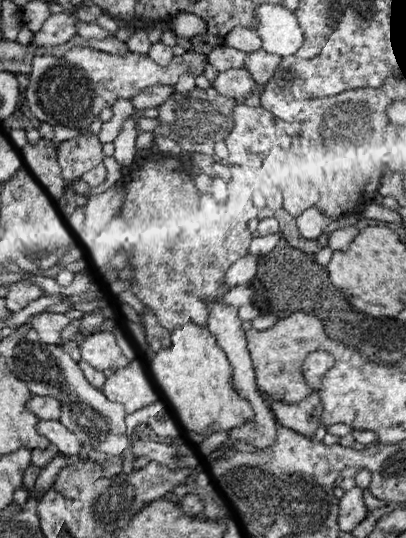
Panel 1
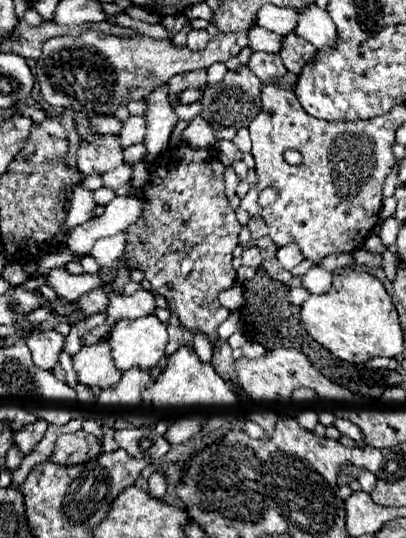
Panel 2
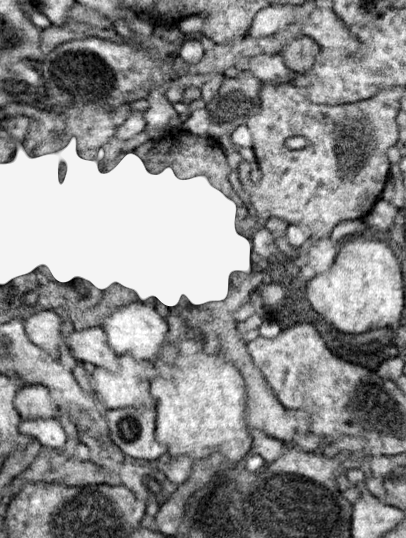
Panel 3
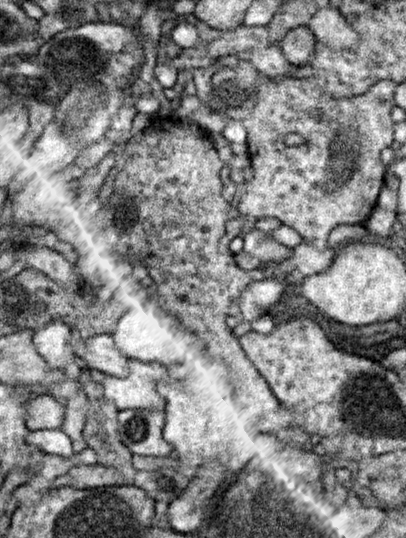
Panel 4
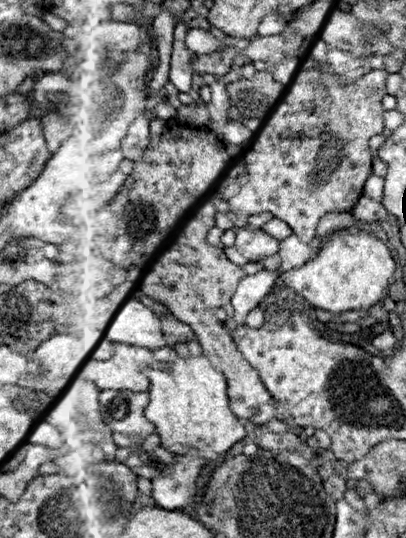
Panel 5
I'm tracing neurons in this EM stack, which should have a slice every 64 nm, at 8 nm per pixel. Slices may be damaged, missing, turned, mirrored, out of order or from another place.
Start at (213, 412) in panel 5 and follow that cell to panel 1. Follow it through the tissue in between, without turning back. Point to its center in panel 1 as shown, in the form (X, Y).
(192, 380)

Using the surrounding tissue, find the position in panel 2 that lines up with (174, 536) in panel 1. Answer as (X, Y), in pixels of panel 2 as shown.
(139, 522)

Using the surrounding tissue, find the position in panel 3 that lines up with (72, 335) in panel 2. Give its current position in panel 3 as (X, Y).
(66, 316)

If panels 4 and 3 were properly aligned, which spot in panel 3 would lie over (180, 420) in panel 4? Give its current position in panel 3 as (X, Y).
(172, 423)

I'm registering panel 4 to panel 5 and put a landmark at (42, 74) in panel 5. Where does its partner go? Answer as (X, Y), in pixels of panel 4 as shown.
(20, 60)

